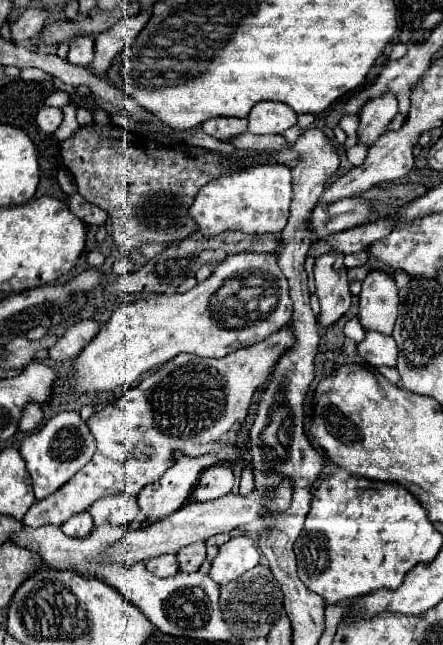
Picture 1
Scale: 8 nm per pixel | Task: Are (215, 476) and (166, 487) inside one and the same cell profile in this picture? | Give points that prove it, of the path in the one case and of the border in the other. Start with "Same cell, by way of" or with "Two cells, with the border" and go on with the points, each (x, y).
Two cells, with the border (190, 501), (190, 495), (193, 493), (202, 471), (220, 463)

